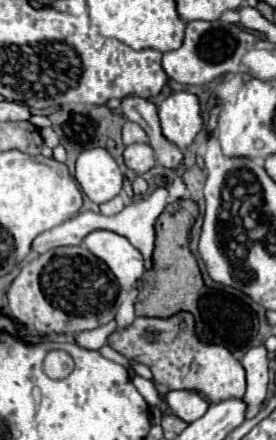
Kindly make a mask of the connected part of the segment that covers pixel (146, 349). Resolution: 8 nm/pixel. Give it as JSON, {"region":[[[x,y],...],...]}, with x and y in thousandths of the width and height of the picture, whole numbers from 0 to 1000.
{"region":[[[681,709],[630,714],[609,727],[587,723],[493,723],[478,741],[442,755],[413,755],[391,782],[464,818],[529,827],[558,850],[558,877],[587,909],[623,886],[703,886],[790,918],[819,905],[877,905],[891,886],[884,836],[826,791],[804,782],[732,782],[703,755],[703,723]]]}

